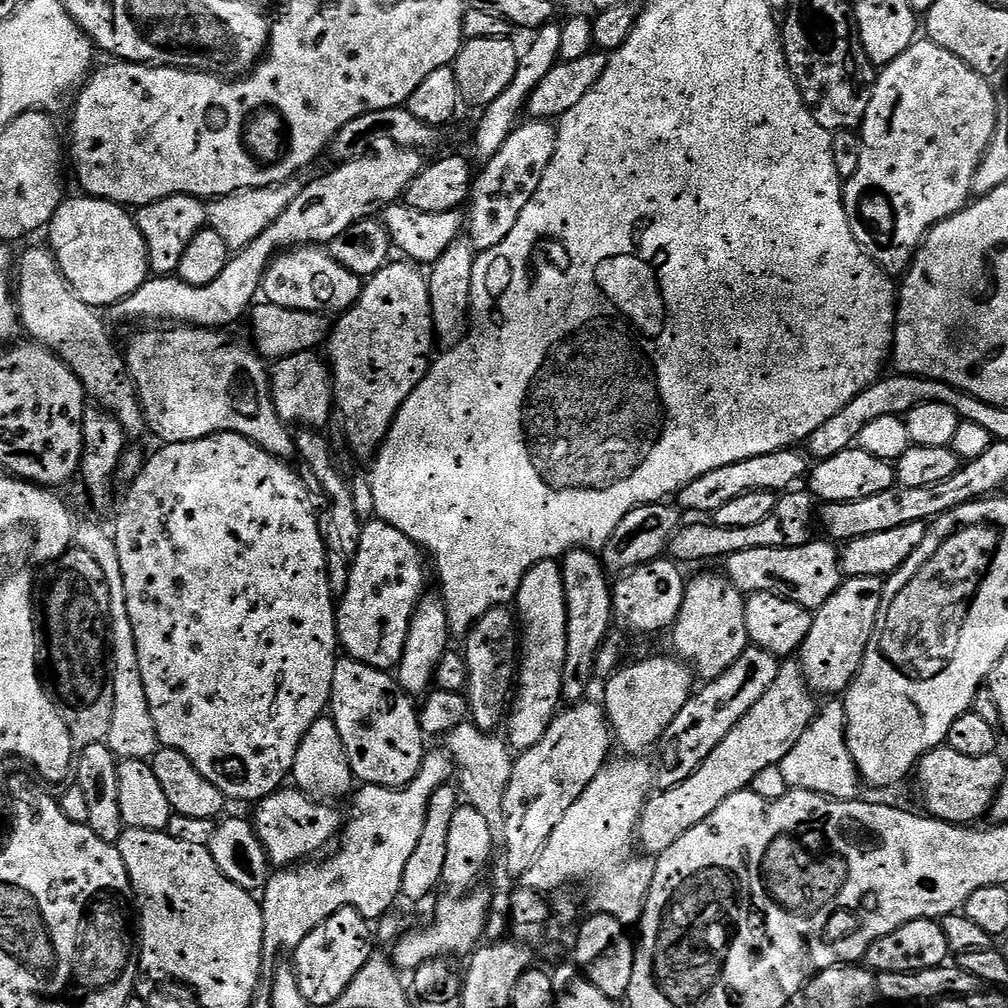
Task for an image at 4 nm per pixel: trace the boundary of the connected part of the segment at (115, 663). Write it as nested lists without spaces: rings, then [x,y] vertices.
[[[80,524],[78,528],[79,543],[94,558],[98,558],[98,566],[102,566],[102,574],[106,574],[106,586],[110,586],[110,671],[114,686],[114,718],[110,726],[110,734],[106,741],[108,749],[120,760],[151,761],[156,753],[158,741],[154,730],[154,718],[150,718],[150,706],[146,702],[146,686],[142,686],[142,674],[138,670],[138,650],[134,646],[134,630],[130,626],[130,618],[126,610],[126,590],[122,578],[122,566],[118,562],[116,541],[104,528],[96,524]]]

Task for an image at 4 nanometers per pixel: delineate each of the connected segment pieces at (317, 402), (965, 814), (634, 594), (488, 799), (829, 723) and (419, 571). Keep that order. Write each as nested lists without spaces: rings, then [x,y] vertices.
[[[319,351],[290,354],[275,361],[270,368],[270,379],[272,401],[285,424],[320,430],[325,427],[323,424],[331,418],[332,412],[334,416],[332,369],[329,361]]]
[[[947,746],[935,748],[920,760],[920,792],[924,795],[927,815],[944,820],[947,824],[972,826],[979,816],[989,815],[996,794],[1006,783],[1004,764],[999,755],[982,758],[966,758],[966,754],[958,754],[958,750]]]
[[[668,558],[652,560],[648,564],[639,564],[631,571],[623,573],[619,577],[620,580],[615,581],[612,588],[612,610],[617,617],[620,616],[633,628],[636,632],[660,632],[671,629],[675,625],[678,614],[682,610],[682,602],[684,601],[684,589],[686,587],[686,576],[683,576],[681,565],[673,562]]]
[[[471,722],[454,726],[442,740],[458,773],[458,780],[460,776],[458,788],[463,799],[474,806],[474,810],[478,810],[478,814],[482,814],[486,822],[490,822],[493,834],[500,834],[503,830],[503,799],[510,784],[514,761],[513,749],[501,737],[500,740],[496,734],[483,732]]]
[[[841,699],[832,700],[817,711],[815,719],[779,765],[789,789],[805,789],[832,800],[856,800],[862,781],[845,738],[845,706]]]
[[[372,518],[360,529],[360,541],[355,556],[351,557],[352,569],[350,582],[346,586],[344,595],[339,597],[336,610],[336,638],[341,649],[344,648],[349,657],[361,660],[371,668],[392,670],[397,667],[406,646],[406,634],[410,630],[410,622],[414,610],[425,599],[424,583],[428,580],[428,572],[424,569],[425,553],[419,544],[413,542],[409,536],[402,534],[385,520]]]

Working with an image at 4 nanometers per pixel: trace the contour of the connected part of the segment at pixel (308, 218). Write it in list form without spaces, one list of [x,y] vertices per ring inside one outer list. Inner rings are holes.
[[[384,146],[379,150],[373,150],[366,156],[360,156],[357,160],[345,160],[333,172],[328,172],[325,176],[320,176],[317,180],[308,180],[304,188],[274,218],[270,226],[258,238],[254,238],[245,246],[239,249],[229,259],[226,270],[214,278],[214,282],[206,282],[206,286],[194,286],[190,282],[180,279],[176,274],[160,274],[155,278],[150,278],[134,294],[130,294],[125,300],[115,305],[114,312],[120,316],[125,316],[128,320],[148,320],[144,322],[181,322],[200,328],[218,328],[227,329],[227,324],[232,324],[235,320],[245,319],[246,313],[253,307],[258,293],[261,291],[261,284],[264,278],[264,272],[267,270],[274,256],[287,250],[294,249],[299,245],[328,246],[332,241],[337,240],[354,222],[366,220],[383,213],[385,208],[397,203],[407,193],[408,188],[418,178],[418,174],[426,167],[426,160],[423,160],[421,153],[414,148],[397,148],[395,146]]]

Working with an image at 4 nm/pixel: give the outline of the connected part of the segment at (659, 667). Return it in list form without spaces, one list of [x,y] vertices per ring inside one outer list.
[[[675,655],[648,656],[634,664],[623,665],[607,677],[602,705],[607,713],[611,735],[624,748],[648,748],[674,722],[674,714],[686,706],[694,691],[694,673]]]

